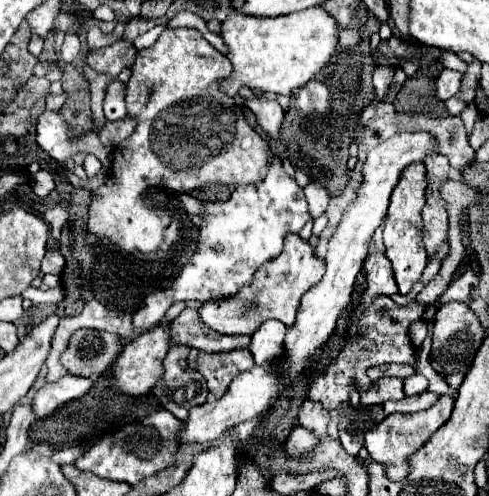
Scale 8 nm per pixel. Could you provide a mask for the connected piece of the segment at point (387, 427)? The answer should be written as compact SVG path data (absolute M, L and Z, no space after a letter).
M440 396L440 400L424 410L424 412L416 412L416 414L390 414L388 418L384 418L380 424L376 424L372 430L366 432L364 436L364 446L368 450L368 456L386 466L386 476L390 480L402 480L408 476L406 472L406 458L410 454L414 454L416 450L420 450L420 446L424 446L424 442L430 440L430 436L450 418L454 408L454 398L452 396Z

